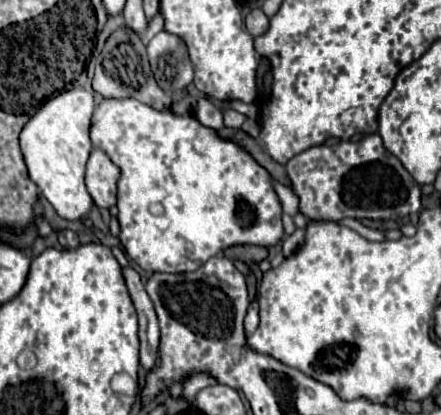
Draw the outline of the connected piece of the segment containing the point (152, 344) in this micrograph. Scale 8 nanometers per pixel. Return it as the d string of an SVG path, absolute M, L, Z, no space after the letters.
M127 267L123 269L125 283L129 287L133 305L139 315L139 339L141 339L141 367L145 373L151 373L157 363L159 353L159 321L153 309L153 303L145 291L145 285L141 283L135 269Z

